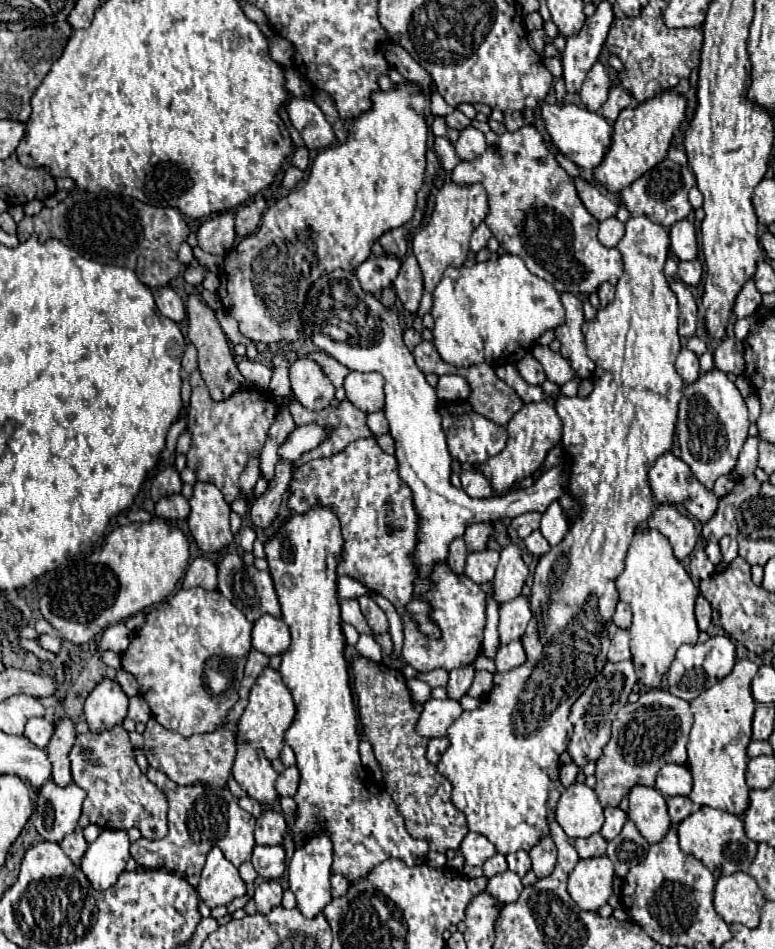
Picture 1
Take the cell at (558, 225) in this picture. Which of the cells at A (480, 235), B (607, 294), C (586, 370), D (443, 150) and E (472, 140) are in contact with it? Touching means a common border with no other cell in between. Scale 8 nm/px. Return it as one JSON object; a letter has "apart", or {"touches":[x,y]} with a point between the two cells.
{"A":{"touches":[488,228]},"B":{"touches":[605,282]},"C":{"touches":[572,294]},"D":{"touches":[454,168]},"E":{"touches":[481,153]}}

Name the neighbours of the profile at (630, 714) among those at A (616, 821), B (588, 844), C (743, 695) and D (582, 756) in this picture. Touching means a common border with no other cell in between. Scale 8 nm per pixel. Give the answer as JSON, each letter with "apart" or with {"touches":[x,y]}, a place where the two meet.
{"A":{"touches":[611,806]},"B":"apart","C":{"touches":[689,732]},"D":{"touches":[610,730]}}

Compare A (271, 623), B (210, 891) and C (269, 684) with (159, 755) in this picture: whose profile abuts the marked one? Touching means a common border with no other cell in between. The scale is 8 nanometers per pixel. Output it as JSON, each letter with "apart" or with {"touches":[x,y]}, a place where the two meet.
{"A":{"touches":[261,651]},"B":"apart","C":{"touches":[246,703]}}

